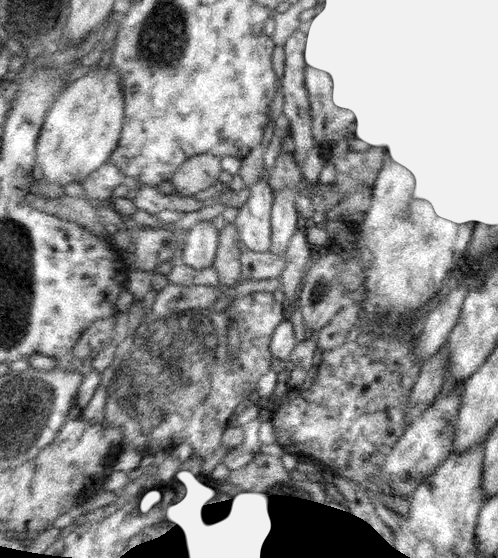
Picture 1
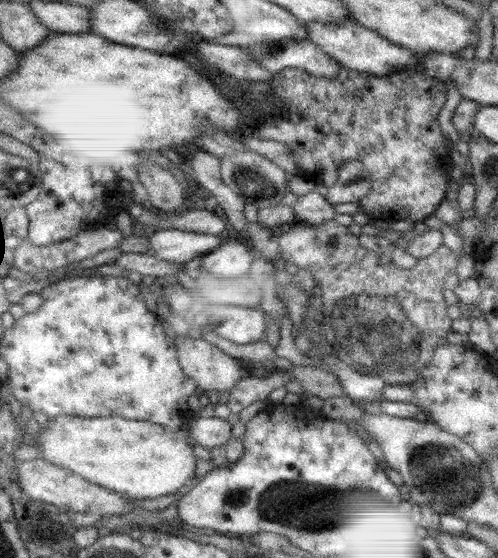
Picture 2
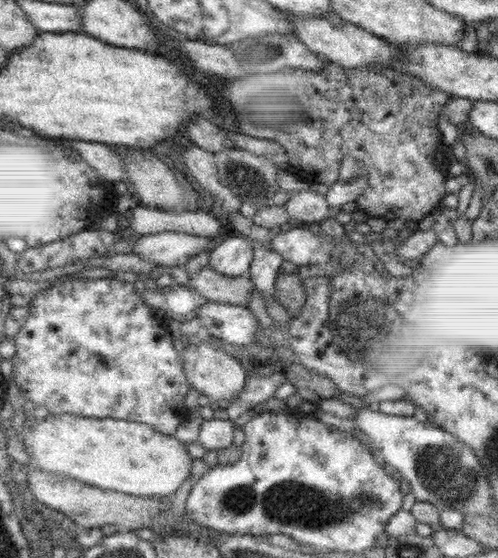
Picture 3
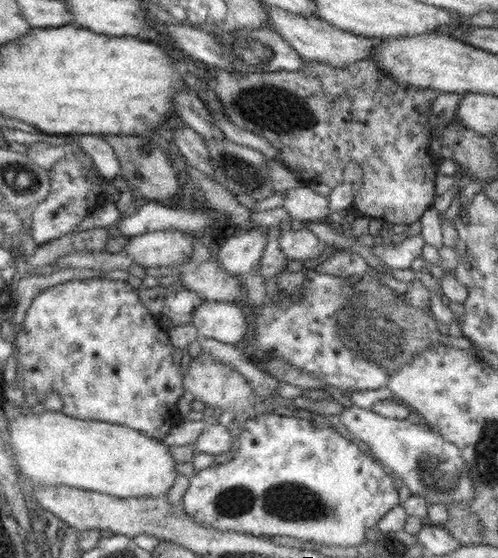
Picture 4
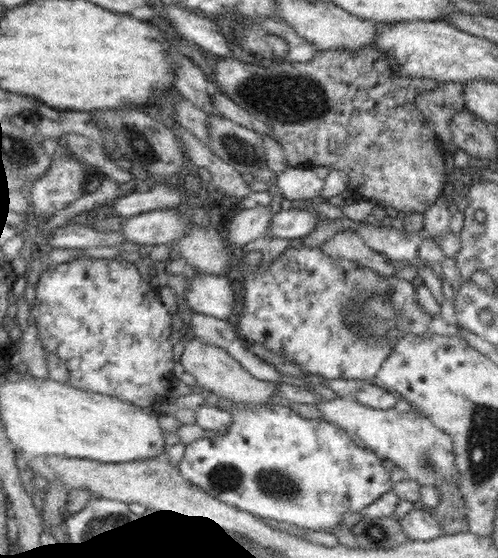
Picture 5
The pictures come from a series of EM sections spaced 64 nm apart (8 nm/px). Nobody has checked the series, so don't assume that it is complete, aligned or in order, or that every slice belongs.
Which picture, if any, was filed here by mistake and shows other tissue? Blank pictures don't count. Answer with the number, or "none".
none

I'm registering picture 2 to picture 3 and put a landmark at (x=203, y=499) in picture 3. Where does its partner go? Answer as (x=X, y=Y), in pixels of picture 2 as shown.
(x=201, y=499)

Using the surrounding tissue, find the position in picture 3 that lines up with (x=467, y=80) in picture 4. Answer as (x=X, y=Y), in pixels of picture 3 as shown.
(x=472, y=85)

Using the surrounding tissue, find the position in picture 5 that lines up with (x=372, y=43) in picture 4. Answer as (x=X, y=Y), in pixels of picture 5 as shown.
(x=388, y=31)

